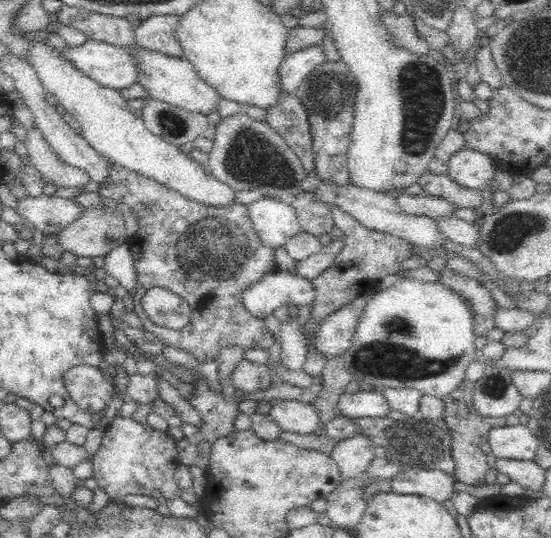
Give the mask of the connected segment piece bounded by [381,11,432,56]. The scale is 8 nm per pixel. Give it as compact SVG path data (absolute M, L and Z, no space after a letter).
M381 12L383 24L388 33L393 37L395 44L404 47L408 52L418 56L428 55L430 44L418 34L414 19L408 14L397 16L394 12Z

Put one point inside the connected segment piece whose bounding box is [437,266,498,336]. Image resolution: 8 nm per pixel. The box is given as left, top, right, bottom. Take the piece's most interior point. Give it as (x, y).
(479, 299)

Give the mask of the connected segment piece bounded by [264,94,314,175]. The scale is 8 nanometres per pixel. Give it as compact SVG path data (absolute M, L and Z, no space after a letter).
M287 94L279 99L279 102L268 109L264 123L270 125L285 140L285 143L294 151L294 154L300 159L301 167L308 175L314 171L314 151L311 143L311 134L309 131L309 120L306 108L302 102L295 96Z

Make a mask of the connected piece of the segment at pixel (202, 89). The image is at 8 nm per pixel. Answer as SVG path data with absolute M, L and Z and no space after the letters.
M137 44L128 47L127 50L133 54L137 68L139 68L137 83L150 95L149 98L187 112L198 112L206 116L218 108L218 102L222 100L222 97L198 76L192 63L188 60L180 57L169 57Z

